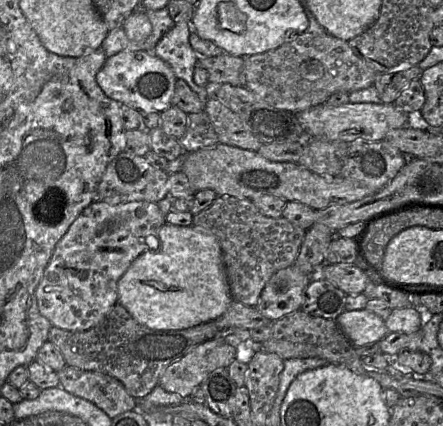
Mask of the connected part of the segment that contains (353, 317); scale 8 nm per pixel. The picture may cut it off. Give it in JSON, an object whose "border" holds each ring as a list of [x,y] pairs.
{"border":[[[366,308],[344,311],[337,317],[336,322],[356,348],[378,343],[389,333],[385,322]]]}

